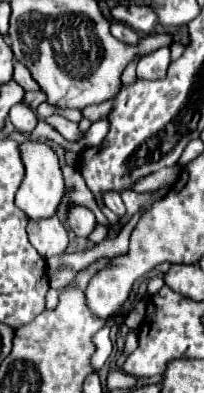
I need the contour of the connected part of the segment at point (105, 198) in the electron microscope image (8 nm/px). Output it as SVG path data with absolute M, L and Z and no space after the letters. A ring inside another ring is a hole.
M114 190L104 192L104 194L102 194L102 202L104 202L104 204L106 204L114 214L124 216L126 208L124 208L124 204L122 204L122 200L120 200L120 194L118 194L118 192L114 192Z

